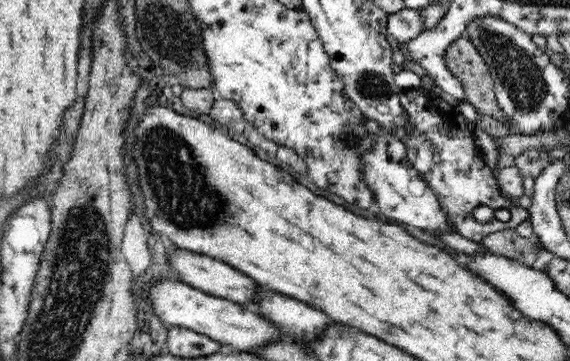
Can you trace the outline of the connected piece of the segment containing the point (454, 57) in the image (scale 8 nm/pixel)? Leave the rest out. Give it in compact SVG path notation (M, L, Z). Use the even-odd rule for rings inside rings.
M466 36L454 40L446 50L447 68L456 76L466 91L466 100L480 114L487 114L505 123L505 114L496 102L494 80L475 45Z

